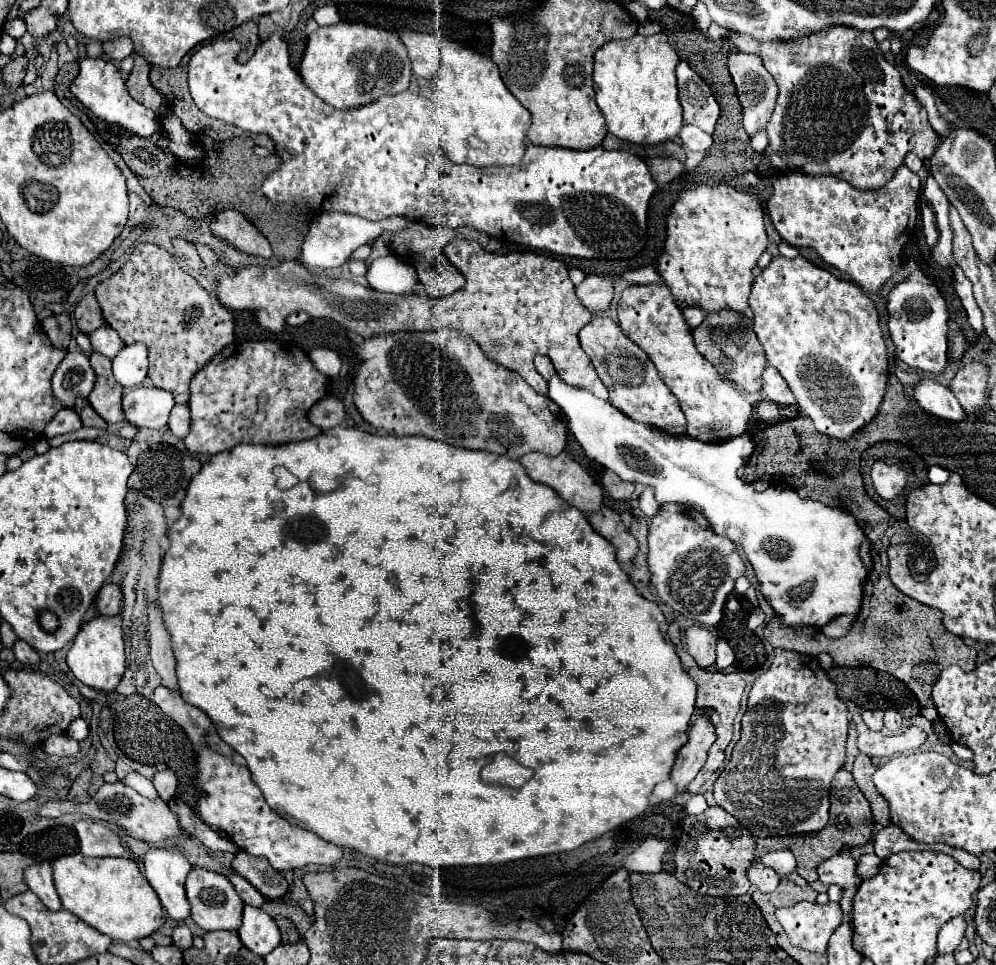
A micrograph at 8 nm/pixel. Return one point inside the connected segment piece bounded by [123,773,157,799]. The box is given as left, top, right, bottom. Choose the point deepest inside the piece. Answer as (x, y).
(138, 782)

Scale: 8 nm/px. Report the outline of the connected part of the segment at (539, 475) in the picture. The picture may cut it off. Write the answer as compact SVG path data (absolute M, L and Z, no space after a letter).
M565 451L557 457L549 457L545 453L527 453L525 457L521 457L521 465L525 467L527 475L533 481L549 485L551 489L561 493L561 497L565 501L569 501L573 507L581 509L583 513L595 513L597 509L601 509L601 499L603 499L601 485L595 483L593 477L575 459L571 459L571 455L567 455Z

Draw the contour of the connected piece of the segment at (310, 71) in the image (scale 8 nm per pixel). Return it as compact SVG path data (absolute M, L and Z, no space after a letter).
M347 23L319 27L307 35L299 73L307 87L337 109L351 109L379 99L381 95L401 93L409 87L411 65L407 49L397 33L365 23Z

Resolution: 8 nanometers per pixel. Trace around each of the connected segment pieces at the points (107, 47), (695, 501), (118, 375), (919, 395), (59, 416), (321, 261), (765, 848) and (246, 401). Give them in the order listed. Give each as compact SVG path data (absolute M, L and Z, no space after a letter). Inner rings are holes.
M129 37L113 39L113 41L103 43L103 51L111 61L121 61L121 59L125 59L133 53L133 43L131 43Z
M557 375L549 381L549 399L555 401L567 417L569 431L575 435L577 443L583 447L585 455L599 465L617 473L623 481L651 485L655 489L655 499L663 503L683 503L701 511L713 525L713 531L739 543L745 551L747 561L753 565L759 579L759 593L767 599L771 609L783 617L785 625L815 625L821 627L839 615L857 615L861 609L863 583L867 577L867 565L861 559L861 545L865 535L857 525L857 519L839 509L827 507L819 501L801 499L795 489L777 489L755 493L753 485L743 483L737 471L745 465L755 449L749 433L733 437L723 443L703 443L691 435L661 435L659 429L631 421L609 401L591 395L585 389L571 387L563 383Z
M143 343L123 347L113 359L113 375L123 387L137 387L147 377L149 361L147 347Z
M921 377L919 381L913 383L913 391L915 391L917 403L927 413L931 413L939 419L947 419L947 421L963 421L965 419L965 411L961 409L959 401L945 385L937 383L933 379Z
M61 409L55 413L55 417L49 421L45 427L45 437L55 437L55 435L65 435L71 431L81 429L81 419L73 409Z
M339 213L319 215L317 221L313 221L311 227L309 227L309 233L305 237L299 261L309 271L341 267L357 247L361 247L365 243L373 243L379 237L379 233L383 233L383 231L401 231L401 229L407 229L409 223L411 223L411 219L397 217L397 215L395 217L387 217L385 221L377 221L377 223L361 219L357 215L339 215Z
M841 769L831 783L831 811L829 811L829 823L819 831L811 835L797 835L797 837L769 837L769 839L757 839L755 847L755 857L763 857L769 851L779 851L779 849L789 849L795 859L797 859L797 873L807 881L815 883L817 881L817 863L833 857L843 845L855 845L855 843L867 843L871 839L871 829L873 829L873 819L871 819L871 809L869 801L863 797L859 791L853 775L845 769Z
M247 341L231 343L191 379L191 431L183 439L189 453L217 455L239 443L285 445L321 433L307 419L313 403L329 393L329 379L293 343Z

